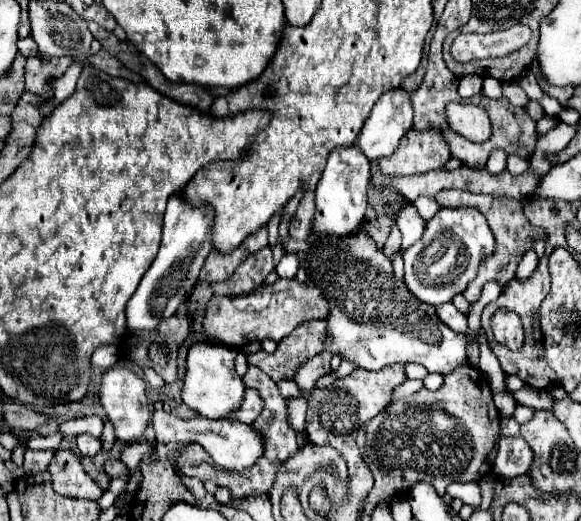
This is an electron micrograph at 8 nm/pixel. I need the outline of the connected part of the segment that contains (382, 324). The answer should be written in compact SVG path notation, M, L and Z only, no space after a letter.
M357 229L353 235L337 239L309 239L307 273L313 285L325 291L329 315L325 317L325 351L301 365L295 375L295 381L303 391L313 389L317 377L327 373L333 355L339 355L343 361L351 361L361 369L383 369L393 363L419 363L427 367L429 373L439 375L447 375L455 367L469 363L465 335L449 329L437 317L435 307L409 295L403 281L395 277L389 257L373 243L373 237L369 237L365 229Z

